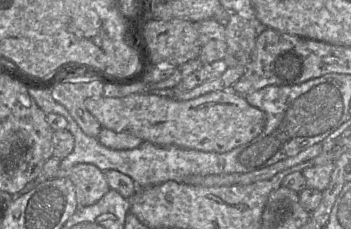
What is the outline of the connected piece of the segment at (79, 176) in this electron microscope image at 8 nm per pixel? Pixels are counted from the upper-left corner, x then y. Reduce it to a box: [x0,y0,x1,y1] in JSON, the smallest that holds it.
[67,164,110,207]

